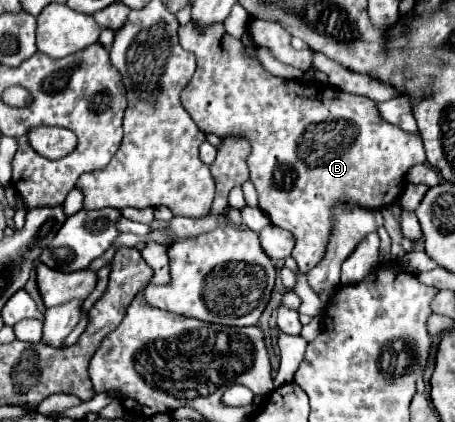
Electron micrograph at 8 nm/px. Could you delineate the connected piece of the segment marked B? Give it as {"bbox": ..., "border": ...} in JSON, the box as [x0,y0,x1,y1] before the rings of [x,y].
{"bbox":[179,24,425,272],"border":[[[187,24],[187,26],[181,26],[179,28],[179,40],[181,40],[181,46],[189,52],[193,52],[197,56],[197,72],[195,76],[191,78],[191,82],[185,86],[185,90],[181,92],[181,104],[183,108],[189,112],[189,116],[195,120],[195,124],[203,130],[203,132],[213,132],[217,136],[227,136],[227,134],[241,134],[245,138],[249,138],[253,150],[251,150],[251,156],[247,160],[249,164],[249,172],[251,172],[251,182],[259,194],[259,206],[263,212],[269,214],[271,222],[283,230],[289,230],[293,236],[295,236],[295,248],[291,252],[291,256],[297,260],[297,266],[301,272],[309,272],[325,254],[325,248],[327,248],[327,240],[329,240],[329,234],[331,234],[331,204],[335,200],[341,200],[345,198],[347,202],[355,204],[355,206],[361,206],[361,208],[385,208],[385,206],[391,206],[403,192],[403,186],[405,186],[405,174],[407,170],[413,166],[413,164],[421,164],[425,162],[425,146],[419,138],[419,134],[409,134],[409,132],[403,132],[399,126],[393,126],[389,122],[383,122],[382,118],[375,111],[376,103],[365,96],[357,96],[357,94],[347,94],[347,92],[341,92],[341,90],[335,90],[331,86],[325,86],[325,84],[317,84],[317,82],[295,82],[295,80],[283,80],[283,78],[277,78],[269,72],[265,72],[261,66],[257,66],[255,62],[243,58],[241,50],[243,50],[243,44],[241,40],[229,36],[223,28],[223,24],[213,24],[211,28],[207,28],[203,34],[199,34],[193,24]]]}

